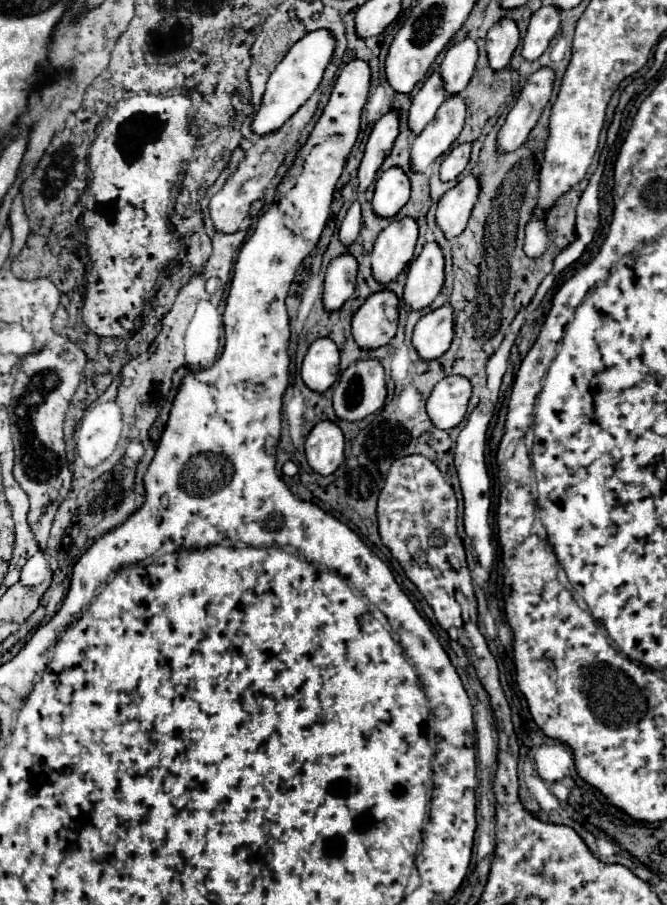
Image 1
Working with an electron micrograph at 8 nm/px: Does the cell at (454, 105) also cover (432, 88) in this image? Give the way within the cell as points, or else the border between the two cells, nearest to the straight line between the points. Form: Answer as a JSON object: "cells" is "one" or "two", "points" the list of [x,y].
{"cells":"two","points":[[414,135],[420,134],[426,127],[426,124],[430,123],[442,102],[447,98],[447,95]]}

